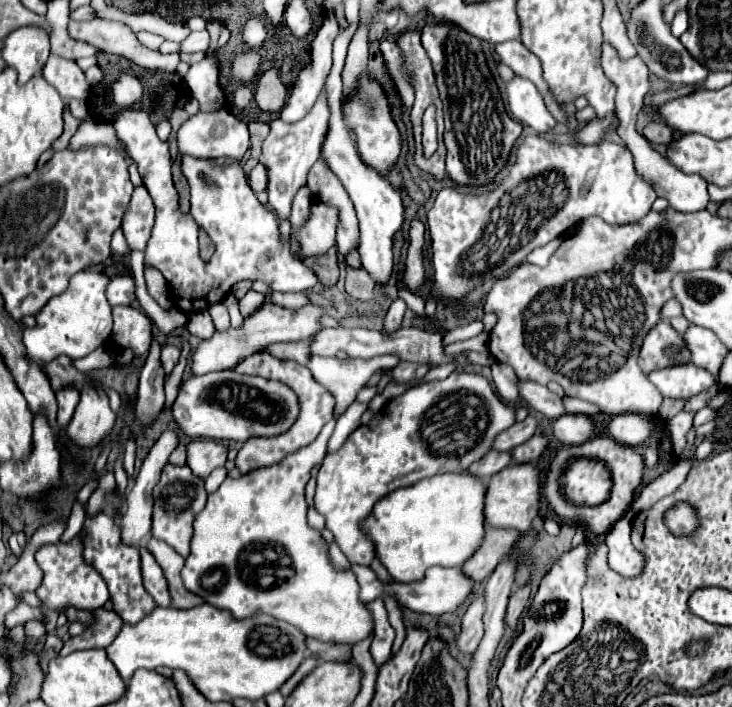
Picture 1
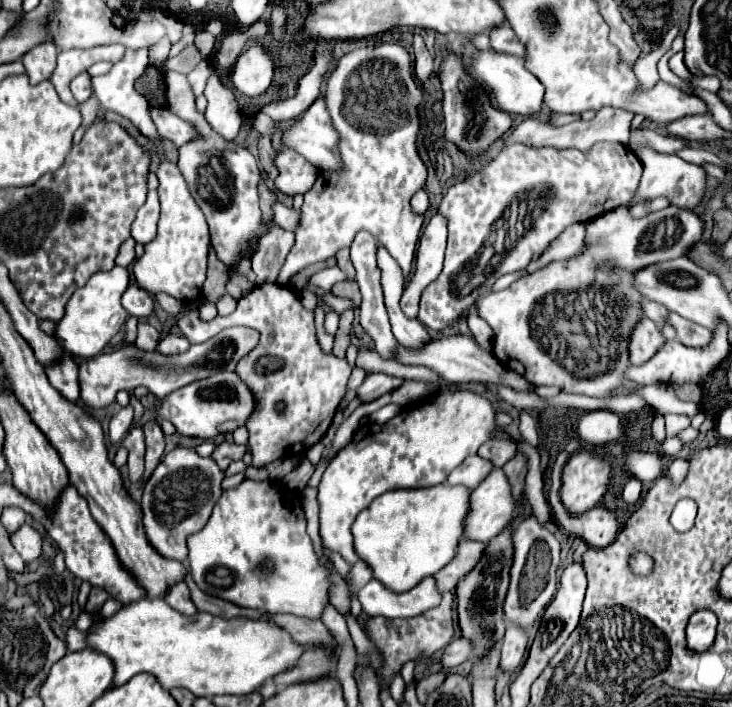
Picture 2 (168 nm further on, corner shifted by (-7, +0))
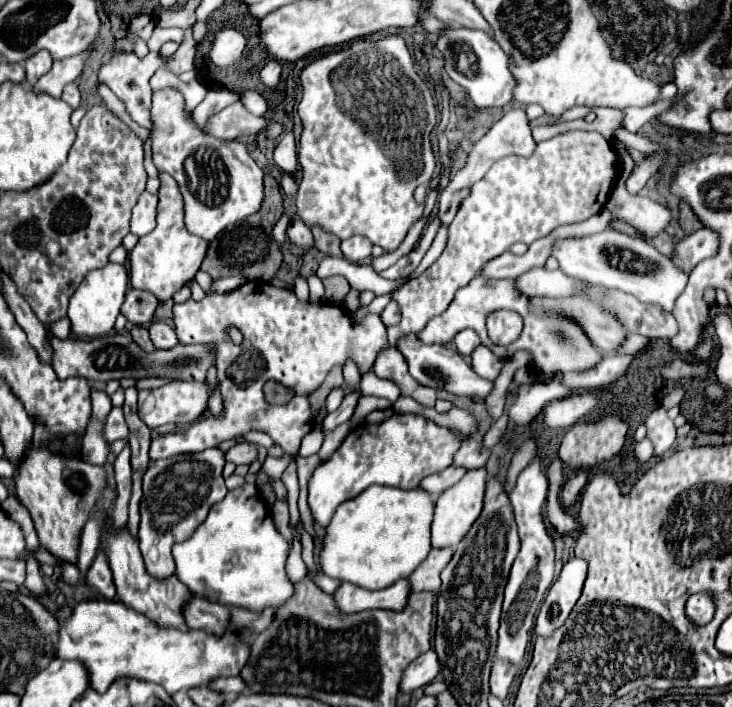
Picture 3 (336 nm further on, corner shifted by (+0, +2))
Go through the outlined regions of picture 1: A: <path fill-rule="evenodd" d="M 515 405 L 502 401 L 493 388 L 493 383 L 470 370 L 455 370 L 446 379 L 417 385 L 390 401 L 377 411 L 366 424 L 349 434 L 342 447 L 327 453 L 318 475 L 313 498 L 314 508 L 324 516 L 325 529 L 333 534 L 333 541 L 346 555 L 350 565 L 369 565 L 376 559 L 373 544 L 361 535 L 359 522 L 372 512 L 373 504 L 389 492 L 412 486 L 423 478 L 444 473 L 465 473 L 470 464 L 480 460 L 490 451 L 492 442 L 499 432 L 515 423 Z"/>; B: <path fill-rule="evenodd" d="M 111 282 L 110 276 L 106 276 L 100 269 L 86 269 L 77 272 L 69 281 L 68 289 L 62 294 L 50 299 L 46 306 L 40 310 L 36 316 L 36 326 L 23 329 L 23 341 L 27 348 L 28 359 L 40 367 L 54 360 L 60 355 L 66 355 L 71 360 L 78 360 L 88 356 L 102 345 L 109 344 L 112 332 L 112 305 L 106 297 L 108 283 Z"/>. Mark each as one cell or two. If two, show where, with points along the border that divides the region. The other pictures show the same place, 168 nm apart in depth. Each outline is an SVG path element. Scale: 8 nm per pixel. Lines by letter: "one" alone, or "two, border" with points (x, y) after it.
A: one
B: one

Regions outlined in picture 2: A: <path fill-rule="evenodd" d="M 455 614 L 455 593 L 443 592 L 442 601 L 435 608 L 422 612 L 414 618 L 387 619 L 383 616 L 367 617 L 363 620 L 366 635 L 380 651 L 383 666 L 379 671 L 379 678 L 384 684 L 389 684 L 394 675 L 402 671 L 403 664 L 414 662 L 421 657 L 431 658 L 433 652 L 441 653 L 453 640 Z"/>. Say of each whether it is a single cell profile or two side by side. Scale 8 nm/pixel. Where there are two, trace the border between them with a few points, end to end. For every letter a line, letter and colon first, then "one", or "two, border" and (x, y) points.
A: one

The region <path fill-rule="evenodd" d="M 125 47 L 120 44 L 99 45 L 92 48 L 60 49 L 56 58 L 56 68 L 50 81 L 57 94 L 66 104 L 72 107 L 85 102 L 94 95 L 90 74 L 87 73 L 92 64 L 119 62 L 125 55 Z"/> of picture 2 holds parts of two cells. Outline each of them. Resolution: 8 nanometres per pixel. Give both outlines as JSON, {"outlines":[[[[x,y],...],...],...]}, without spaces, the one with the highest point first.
{"outlines":[[[[120,44],[99,45],[92,48],[70,48],[60,49],[56,58],[56,68],[50,81],[55,86],[57,94],[66,104],[72,107],[78,107],[71,89],[69,89],[70,80],[75,76],[86,72],[92,64],[119,62],[125,55],[125,47]]],[[[81,72],[75,79],[70,80],[69,89],[78,105],[85,102],[89,97],[94,95],[91,87],[90,74]]]]}

